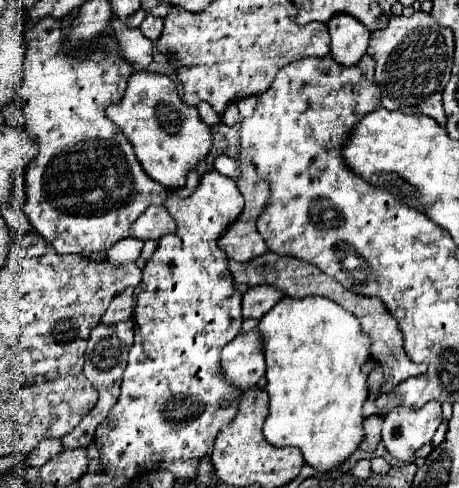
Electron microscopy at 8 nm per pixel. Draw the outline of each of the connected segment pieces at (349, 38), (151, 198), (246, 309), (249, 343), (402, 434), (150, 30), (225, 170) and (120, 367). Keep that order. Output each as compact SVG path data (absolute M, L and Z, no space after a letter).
M338 13L338 17L332 17L326 25L332 39L330 55L334 61L344 67L356 65L366 53L370 31L348 13Z
M49 18L27 29L24 36L26 55L18 97L26 119L24 129L38 145L38 153L22 171L26 199L20 209L26 213L34 231L42 235L46 243L56 249L56 253L76 253L88 257L94 251L106 251L116 241L130 237L132 221L136 221L146 207L162 205L166 199L166 187L144 173L130 141L104 115L104 107L122 99L132 65L102 47L90 51L72 49L70 53L64 53L66 43L62 39L62 28L49 28Z
M256 285L250 287L244 295L242 295L242 315L244 319L260 319L266 311L270 311L278 299L282 299L284 295L270 287L270 285Z
M258 331L240 333L224 349L220 357L220 369L224 377L238 389L250 389L264 375L264 351Z
M430 401L422 409L398 407L384 417L382 443L394 459L406 463L414 457L416 449L432 441L440 421L442 411L438 401Z
M146 15L146 19L144 19L144 21L142 21L142 25L140 25L140 31L142 31L142 35L144 35L144 37L148 37L148 39L156 41L156 39L160 37L160 33L162 33L162 27L164 27L162 17Z
M224 153L214 159L214 169L220 171L222 175L226 175L226 177L232 177L232 179L238 177L238 169L236 169L234 161L228 155L224 155Z
M130 321L116 323L116 325L102 325L100 323L96 329L92 329L92 333L88 337L84 375L96 387L96 391L98 391L100 397L98 397L98 403L94 405L94 409L90 409L90 413L68 435L64 435L60 439L62 445L64 445L64 449L86 447L92 441L98 423L102 423L106 419L106 415L110 413L110 409L116 405L116 399L120 395L120 381L122 381L122 373L124 373L126 363L128 363L128 351L130 351L132 341L134 341L134 327L132 327Z

